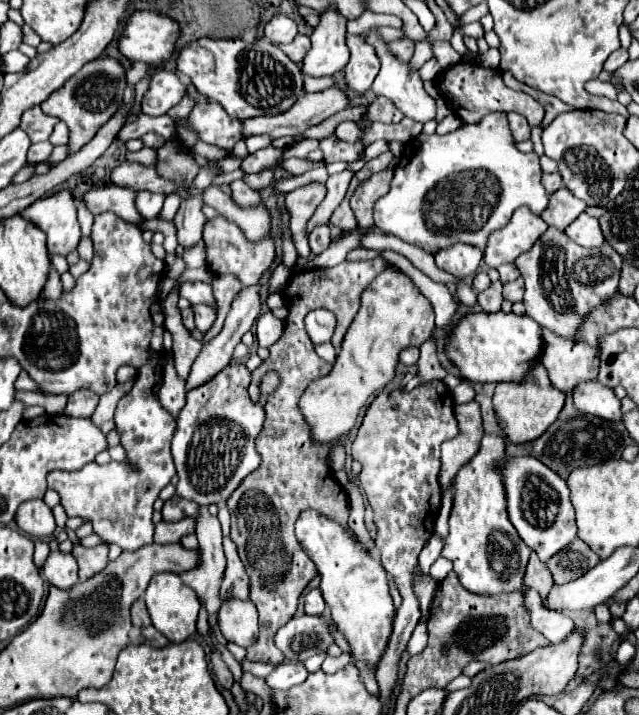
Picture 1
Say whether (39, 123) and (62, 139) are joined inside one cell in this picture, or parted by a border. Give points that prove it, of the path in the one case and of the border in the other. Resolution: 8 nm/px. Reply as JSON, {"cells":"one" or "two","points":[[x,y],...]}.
{"cells":"two","points":[[48,140],[54,130],[55,125],[60,121]]}

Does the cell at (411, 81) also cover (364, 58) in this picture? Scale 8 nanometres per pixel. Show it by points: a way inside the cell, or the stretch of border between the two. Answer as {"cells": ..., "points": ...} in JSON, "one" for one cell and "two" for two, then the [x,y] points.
{"cells":"two","points":[[364,36],[365,42],[372,46],[380,62],[380,70],[372,85],[372,91]]}

